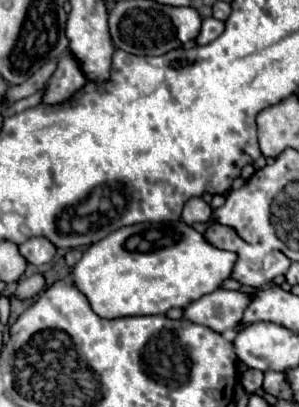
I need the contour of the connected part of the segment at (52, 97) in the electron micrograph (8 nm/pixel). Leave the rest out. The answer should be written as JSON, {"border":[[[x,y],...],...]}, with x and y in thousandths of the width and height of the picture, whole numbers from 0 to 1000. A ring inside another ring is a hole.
{"border":[[[231,133],[217,143],[197,147],[197,162],[184,172],[184,182],[171,187],[151,231],[137,241],[137,256],[211,256],[224,251],[264,216],[278,216],[284,206],[284,187],[264,172],[258,147]]]}

